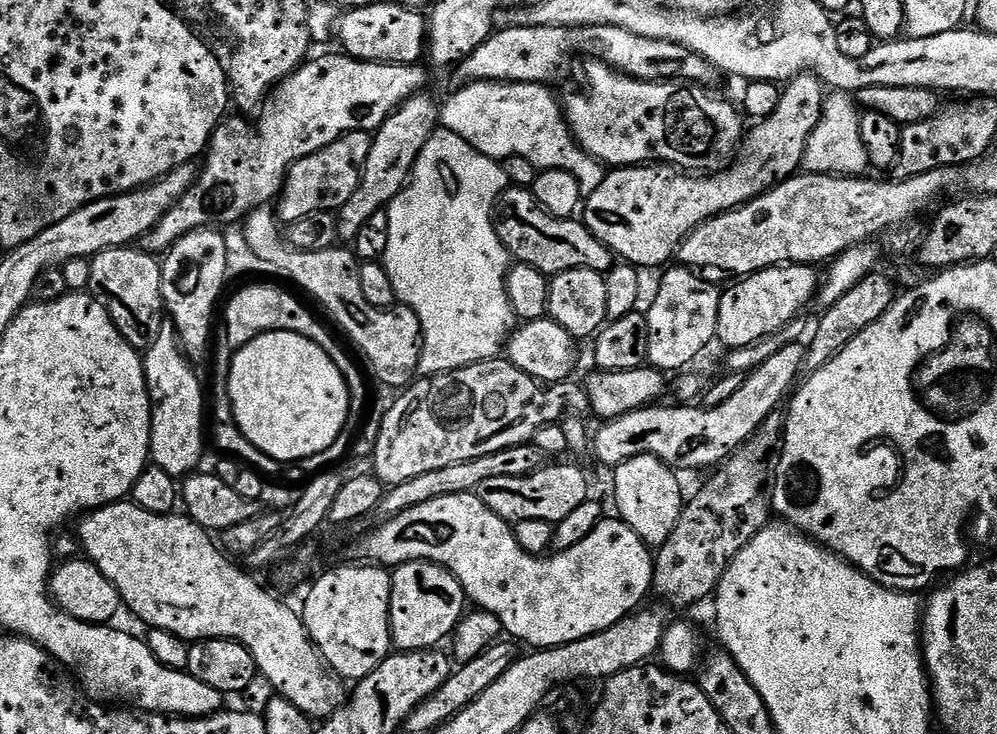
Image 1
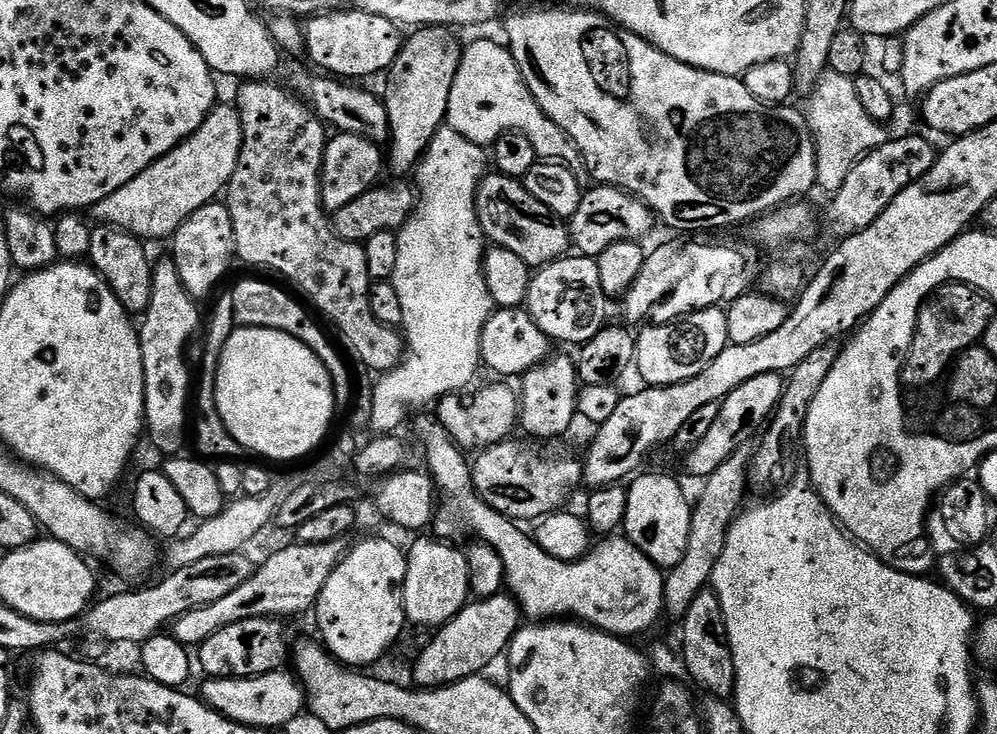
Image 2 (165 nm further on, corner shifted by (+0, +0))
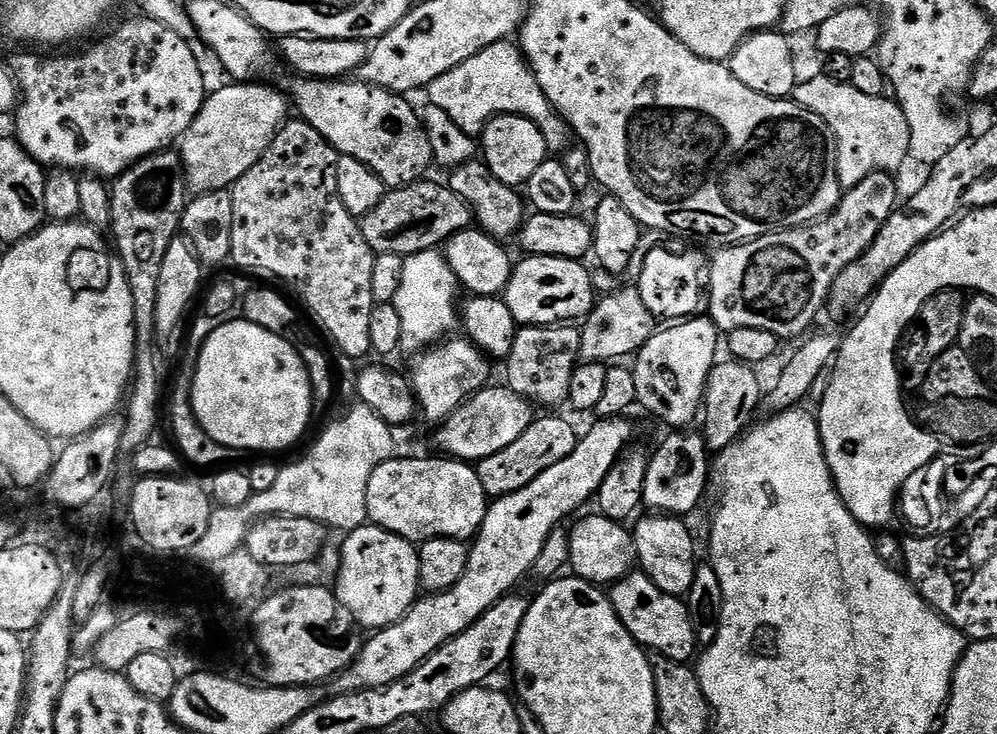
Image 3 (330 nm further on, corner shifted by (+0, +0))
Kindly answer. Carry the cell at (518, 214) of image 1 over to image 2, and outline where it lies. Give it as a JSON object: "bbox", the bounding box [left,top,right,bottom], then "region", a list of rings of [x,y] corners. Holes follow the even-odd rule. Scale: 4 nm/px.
{"bbox":[476,175,572,270],"region":[[[485,175],[476,191],[476,213],[485,237],[495,247],[518,254],[518,258],[522,258],[522,262],[526,262],[533,270],[569,255],[572,242],[569,225],[542,206],[542,202],[526,191],[523,183],[515,176]]]}

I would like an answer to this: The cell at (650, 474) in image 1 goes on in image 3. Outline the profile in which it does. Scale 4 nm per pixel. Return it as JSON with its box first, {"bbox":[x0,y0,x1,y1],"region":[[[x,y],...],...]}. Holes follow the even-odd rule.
{"bbox":[634,514,698,597],"region":[[[648,514],[645,520],[635,521],[634,535],[638,550],[638,564],[645,576],[650,577],[654,586],[671,596],[687,597],[692,590],[698,557],[692,532],[684,525],[683,519],[663,514]]]}

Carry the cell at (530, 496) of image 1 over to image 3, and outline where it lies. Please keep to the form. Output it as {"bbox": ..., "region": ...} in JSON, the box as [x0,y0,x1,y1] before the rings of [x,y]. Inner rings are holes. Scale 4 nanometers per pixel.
{"bbox":[475,414,578,498],"region":[[[544,414],[541,418],[533,419],[532,425],[526,430],[526,434],[521,434],[511,446],[506,446],[506,450],[498,450],[498,454],[490,454],[490,458],[479,461],[475,465],[479,481],[485,493],[490,498],[499,498],[522,490],[522,486],[530,486],[542,470],[550,470],[550,466],[555,466],[562,462],[576,448],[578,431],[568,420],[563,420],[556,414]]]}

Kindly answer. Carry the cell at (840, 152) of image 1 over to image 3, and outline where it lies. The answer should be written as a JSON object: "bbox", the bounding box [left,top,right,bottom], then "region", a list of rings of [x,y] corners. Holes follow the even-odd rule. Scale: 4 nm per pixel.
{"bbox":[791,74,910,189],"region":[[[826,74],[819,75],[805,84],[804,81],[797,83],[791,99],[826,122],[836,141],[836,169],[841,189],[858,186],[862,178],[875,172],[899,173],[899,168],[910,160],[910,122],[906,122],[906,114],[902,114],[895,99],[862,94],[862,90],[854,90],[850,82],[843,84]]]}

